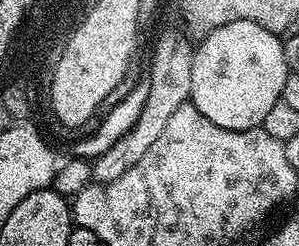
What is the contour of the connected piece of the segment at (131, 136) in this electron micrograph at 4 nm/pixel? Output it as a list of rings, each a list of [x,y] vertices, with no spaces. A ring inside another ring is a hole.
[[[175,27],[169,28],[160,37],[159,44],[155,47],[155,56],[152,57],[151,66],[147,71],[150,80],[149,94],[132,127],[119,140],[114,141],[109,149],[93,159],[91,177],[96,184],[102,185],[117,181],[117,177],[121,177],[130,167],[137,165],[137,161],[141,161],[141,157],[149,153],[157,137],[161,137],[166,123],[169,122],[169,117],[173,117],[173,113],[177,113],[177,109],[181,109],[181,105],[190,100],[193,61],[195,60],[193,43],[180,28],[179,31]]]

